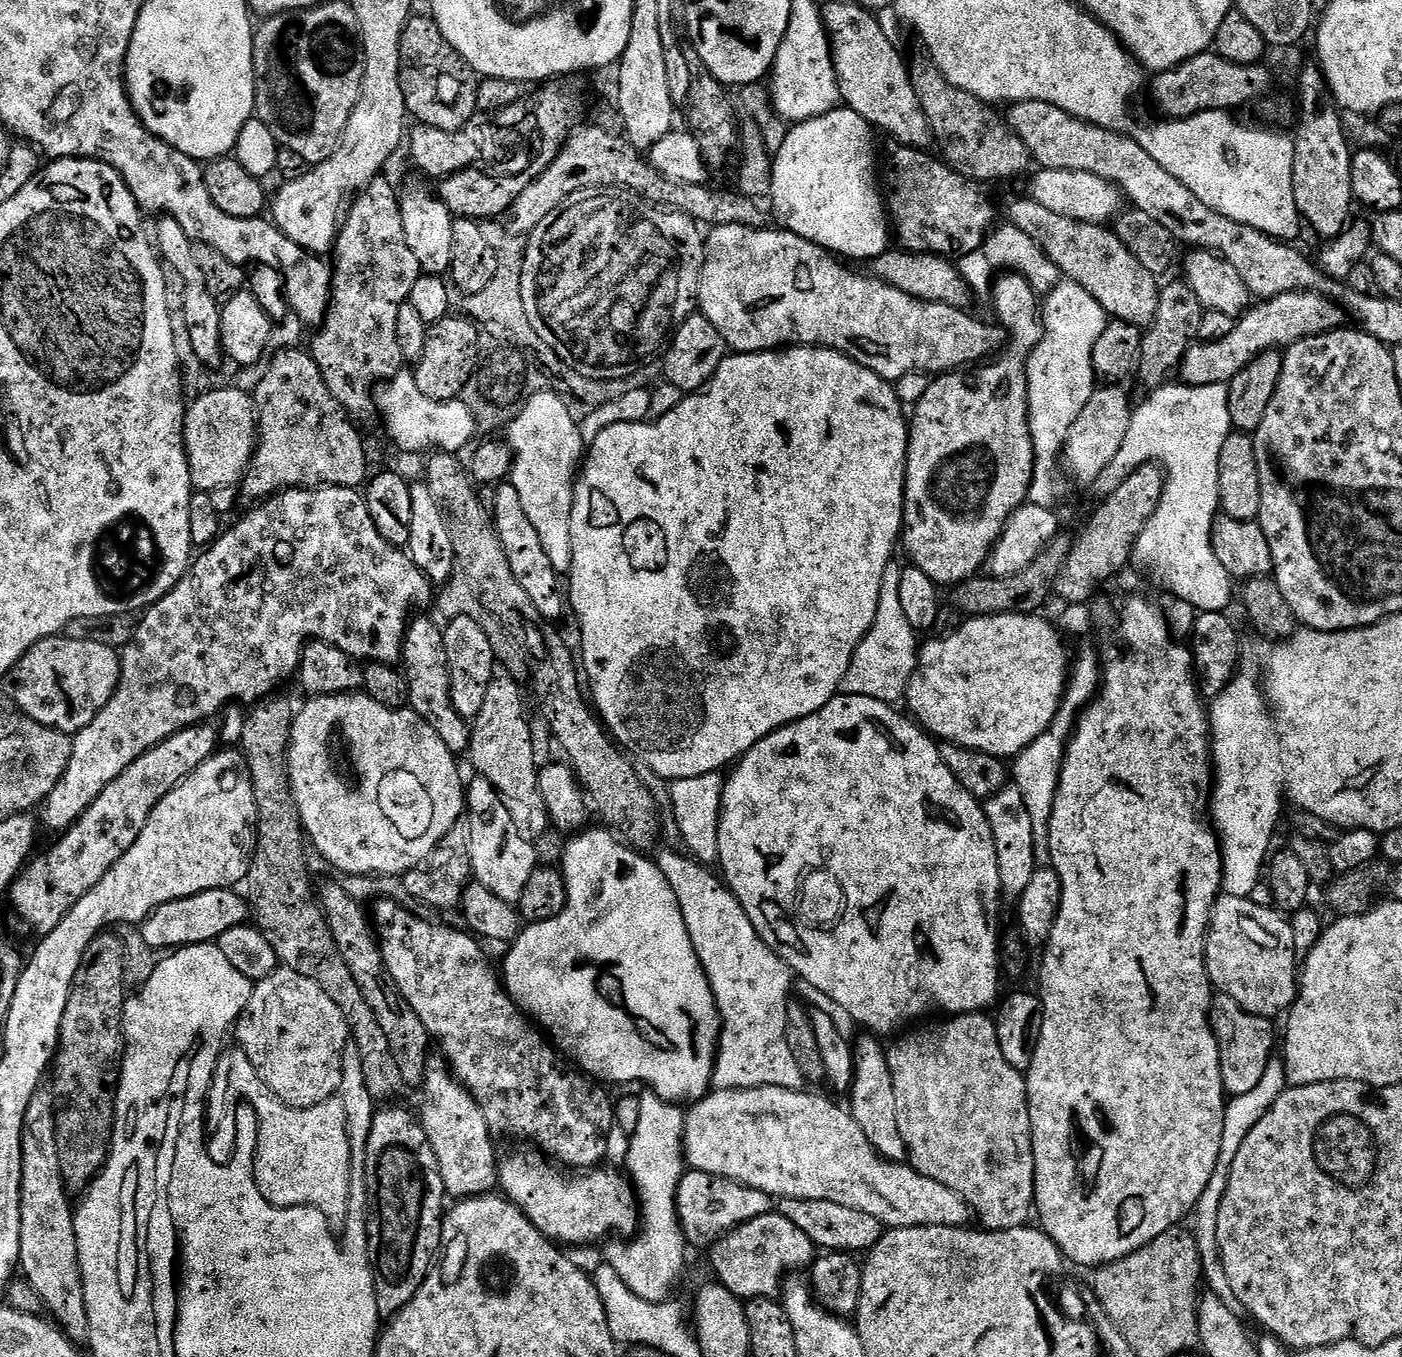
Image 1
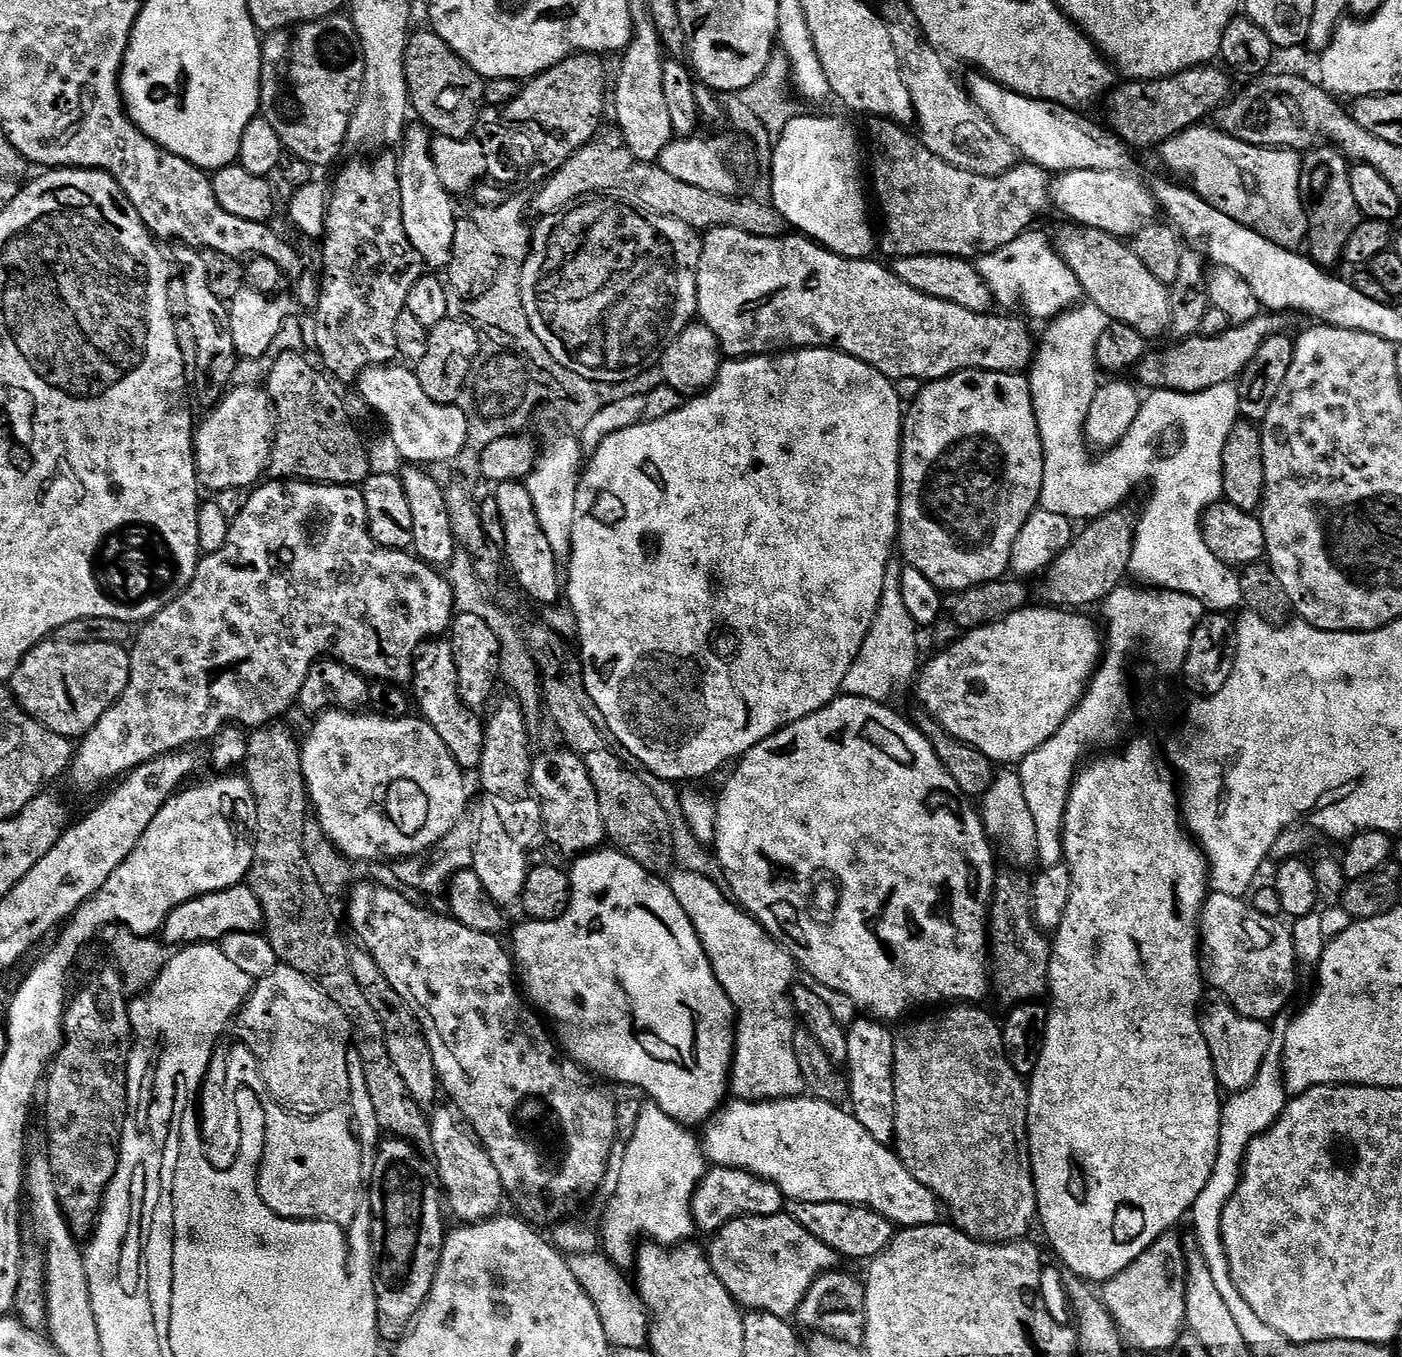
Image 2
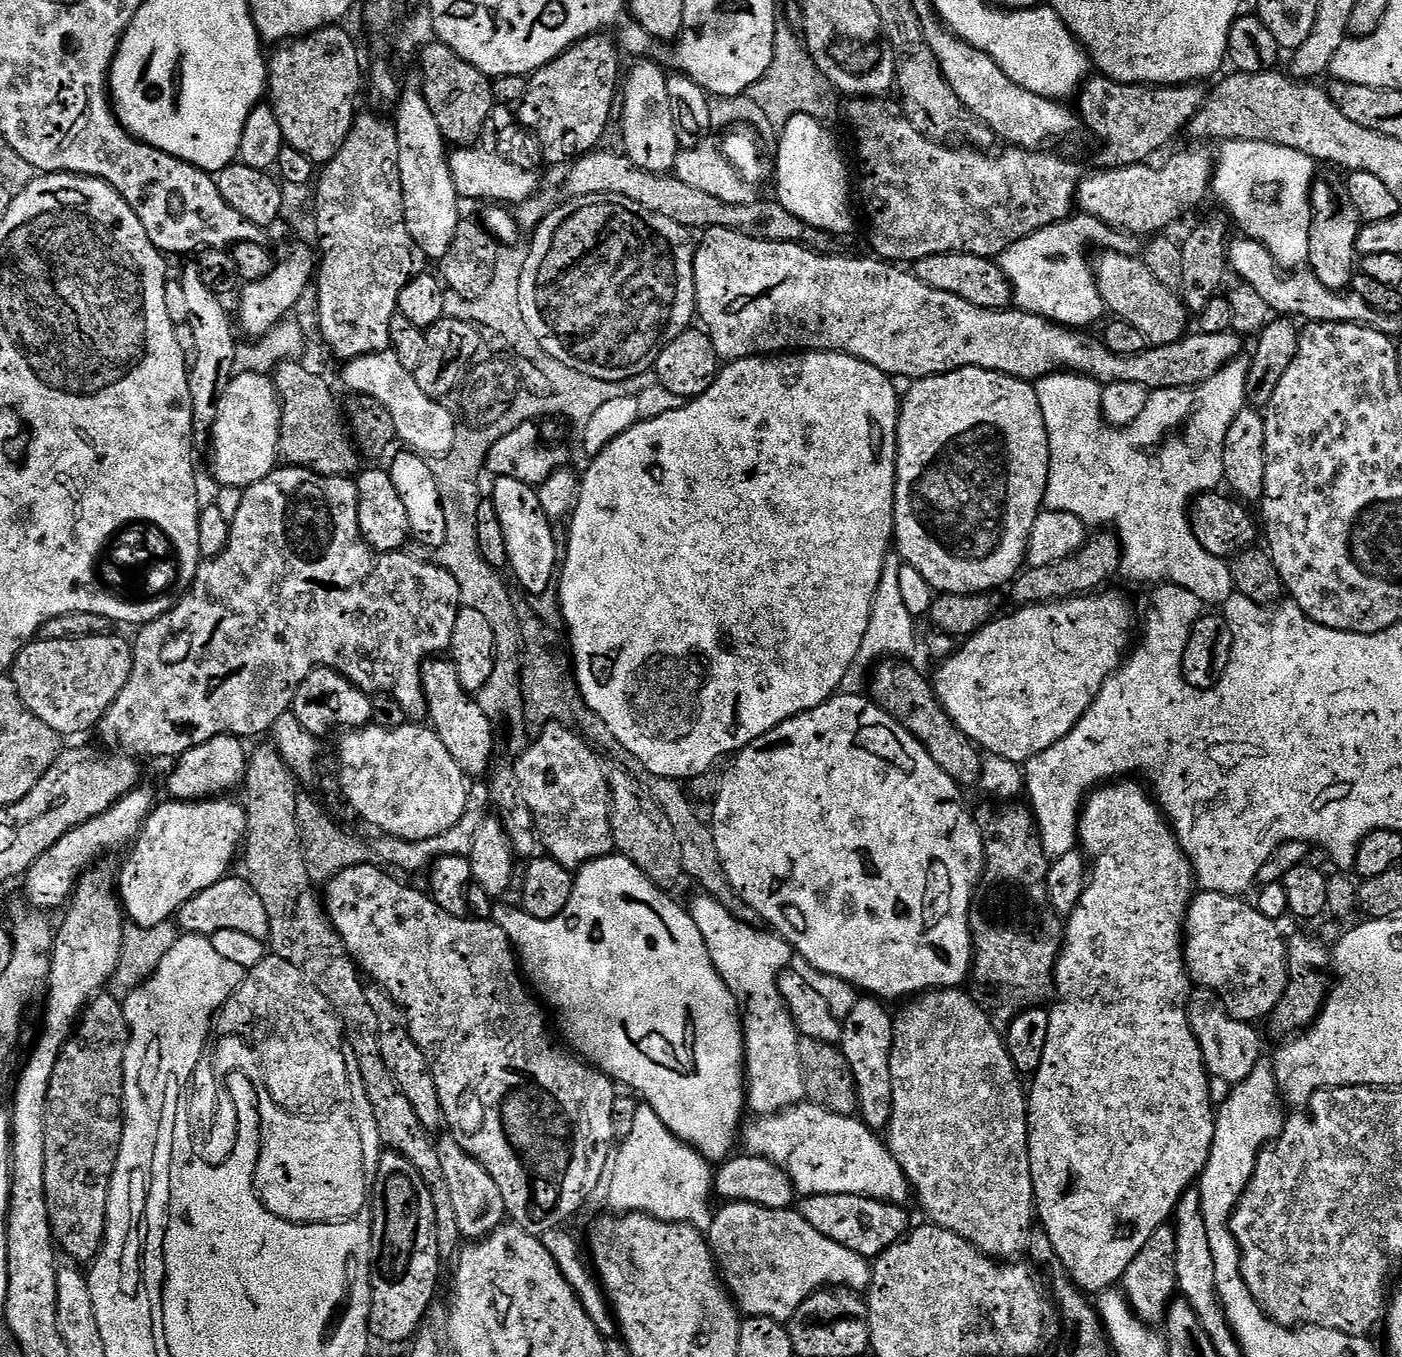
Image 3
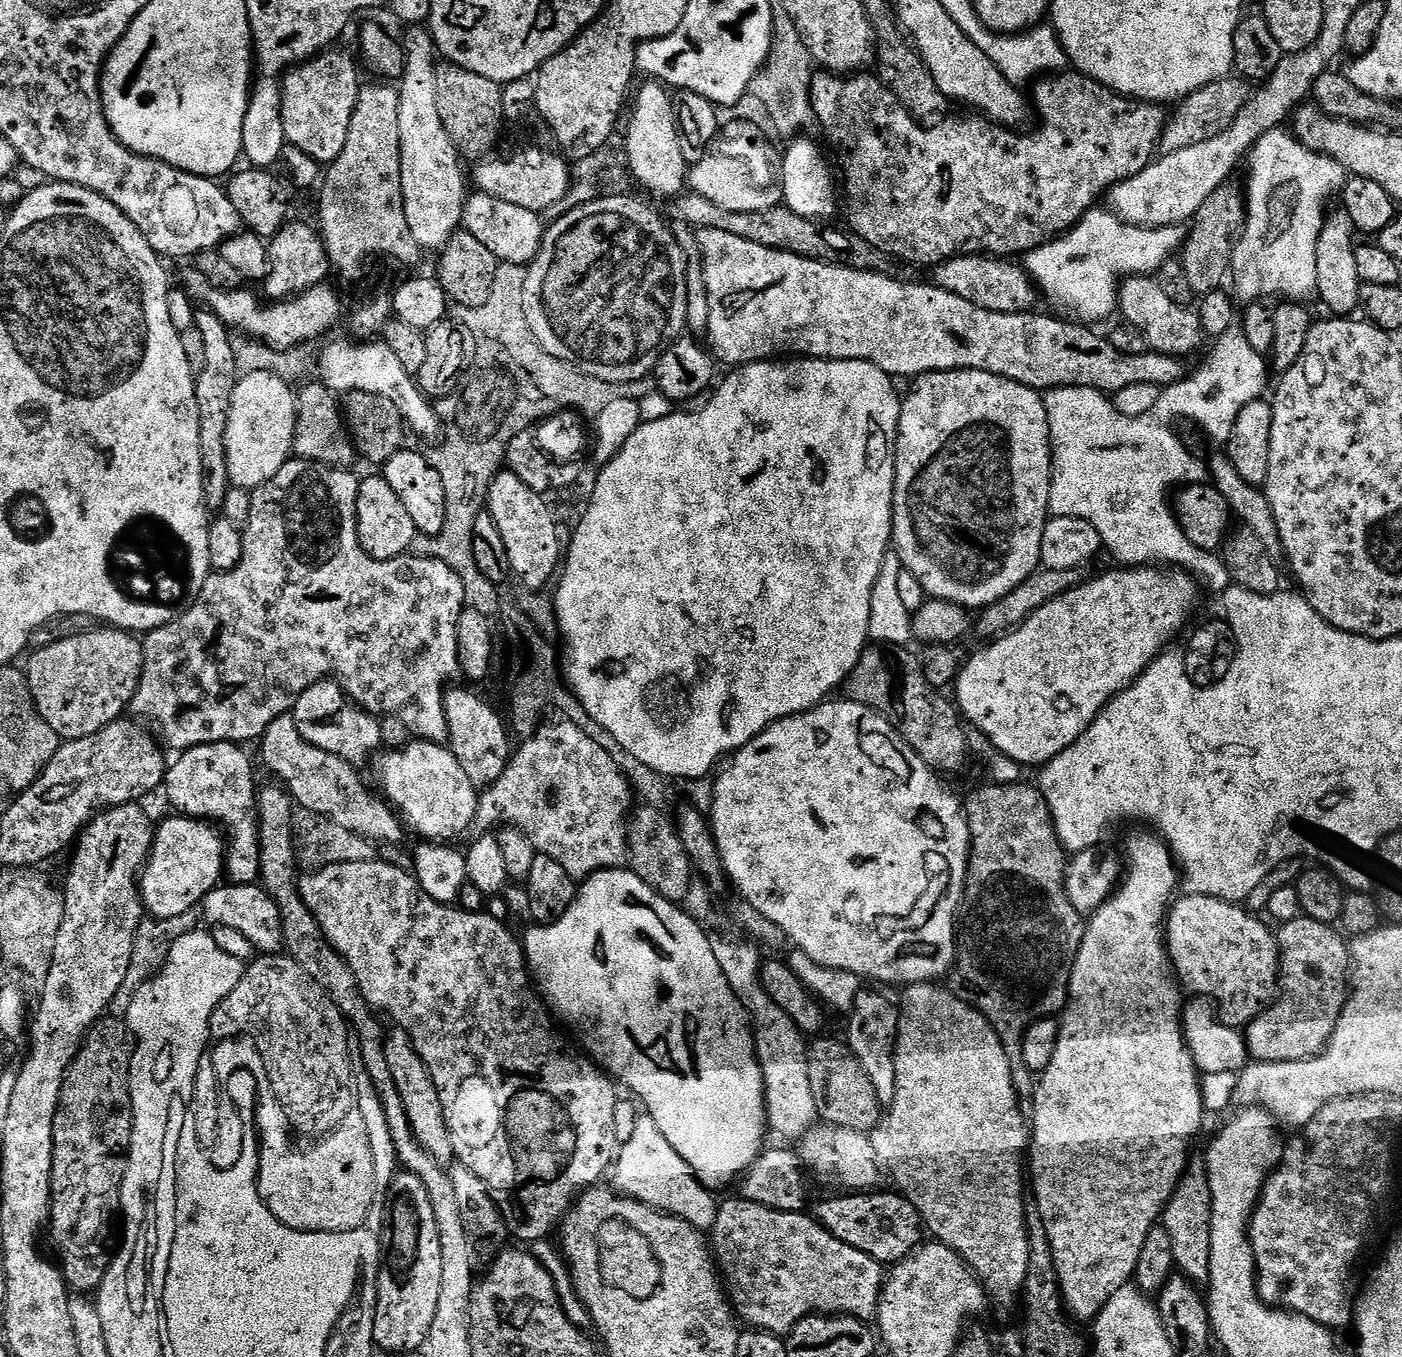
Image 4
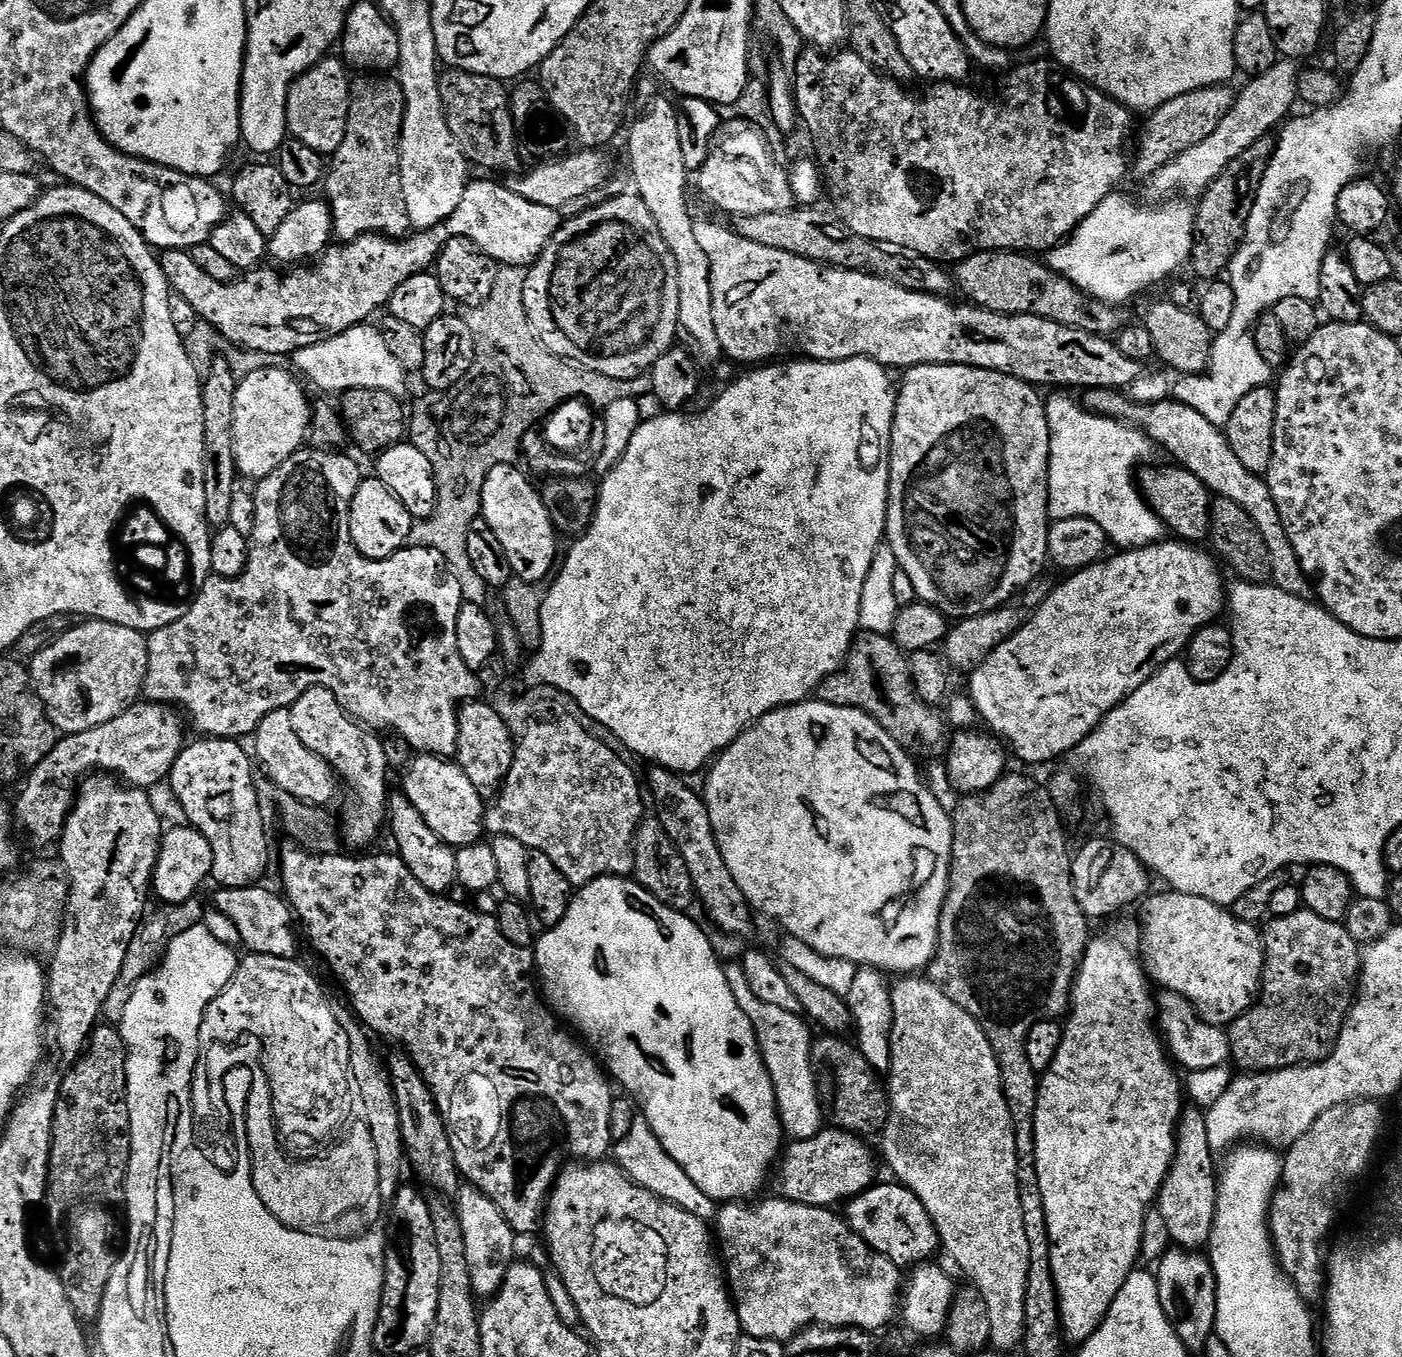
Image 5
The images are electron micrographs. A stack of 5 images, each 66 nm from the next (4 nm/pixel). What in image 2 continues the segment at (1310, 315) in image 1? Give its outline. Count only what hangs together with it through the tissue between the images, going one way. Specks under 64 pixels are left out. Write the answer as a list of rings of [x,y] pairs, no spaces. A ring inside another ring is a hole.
[[[1261,314],[1245,324],[1233,324],[1217,336],[1201,336],[1199,334],[1172,342],[1165,352],[1149,351],[1140,359],[1134,369],[1135,379],[1158,392],[1185,392],[1194,394],[1202,390],[1210,390],[1210,386],[1222,386],[1233,383],[1240,373],[1258,354],[1258,346],[1266,342],[1268,336],[1285,331],[1285,317],[1280,314]]]

